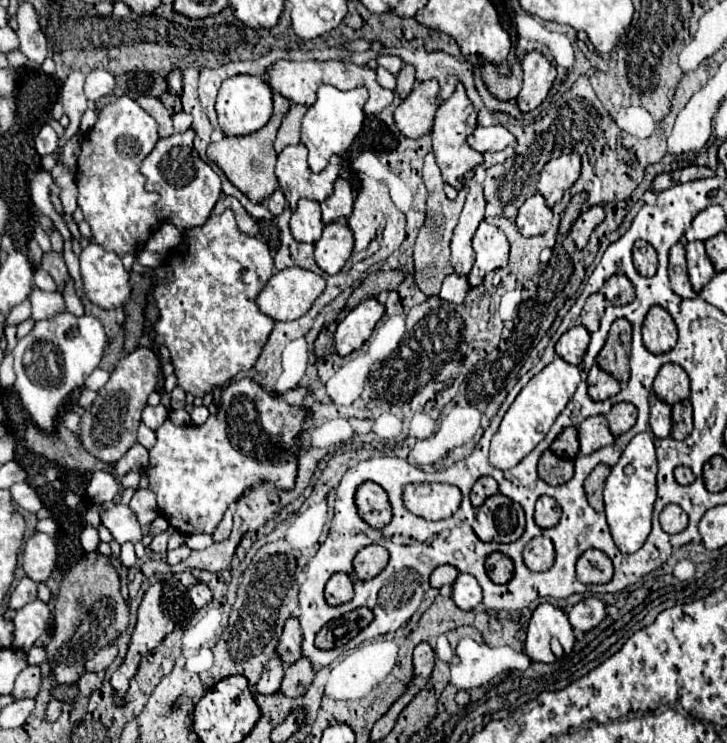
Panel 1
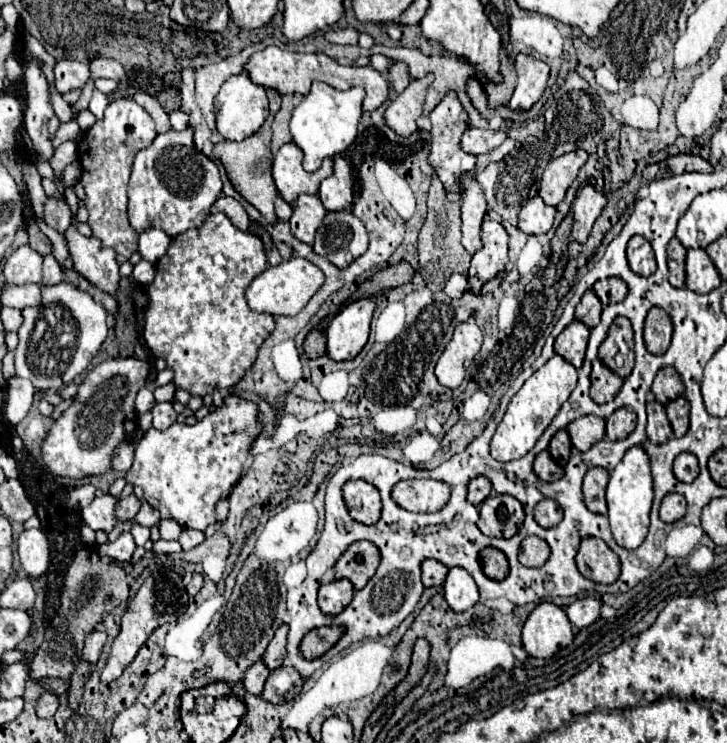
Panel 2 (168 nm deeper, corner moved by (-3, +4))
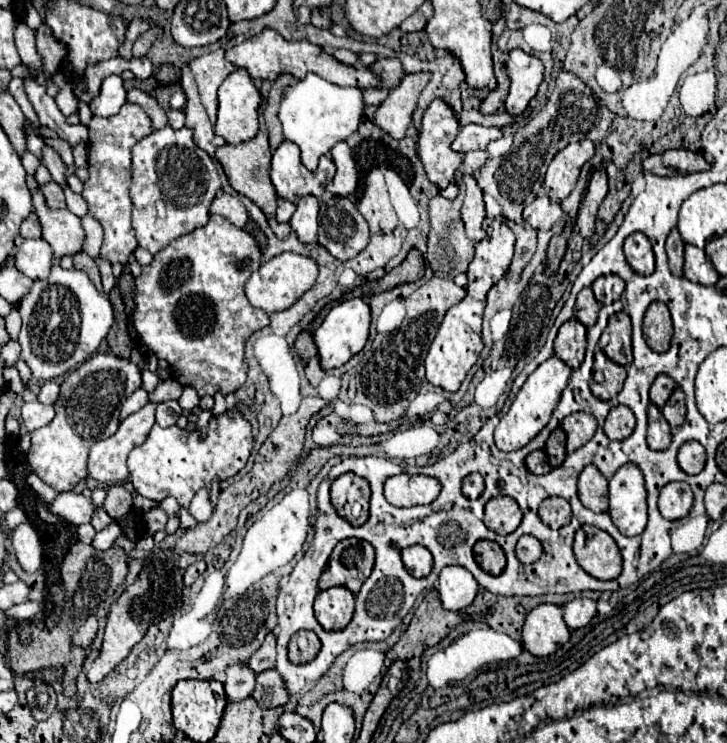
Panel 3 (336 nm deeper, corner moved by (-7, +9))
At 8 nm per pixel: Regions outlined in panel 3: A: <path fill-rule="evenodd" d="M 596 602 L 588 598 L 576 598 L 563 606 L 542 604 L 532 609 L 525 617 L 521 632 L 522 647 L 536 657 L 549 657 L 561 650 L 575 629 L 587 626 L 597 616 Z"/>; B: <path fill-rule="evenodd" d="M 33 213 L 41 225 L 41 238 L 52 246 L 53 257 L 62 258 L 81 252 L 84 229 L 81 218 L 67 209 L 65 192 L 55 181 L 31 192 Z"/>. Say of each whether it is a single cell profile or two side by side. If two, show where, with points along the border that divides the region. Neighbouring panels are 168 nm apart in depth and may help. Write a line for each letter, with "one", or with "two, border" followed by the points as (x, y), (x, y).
A: two, border (561, 606), (563, 622), (570, 632)
B: two, border (41, 188), (44, 200), (50, 207), (66, 208)

